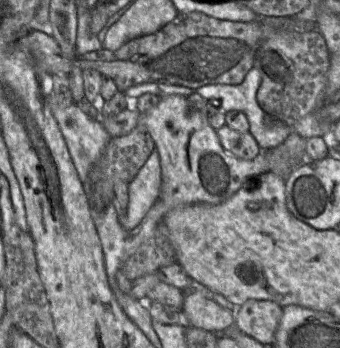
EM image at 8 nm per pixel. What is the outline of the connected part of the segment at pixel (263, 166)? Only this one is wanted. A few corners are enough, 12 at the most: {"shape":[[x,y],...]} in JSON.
{"shape":[[186,97],[101,116],[112,138],[144,124],[159,197],[126,232],[125,260],[171,210],[223,203],[270,171],[228,154]]}

